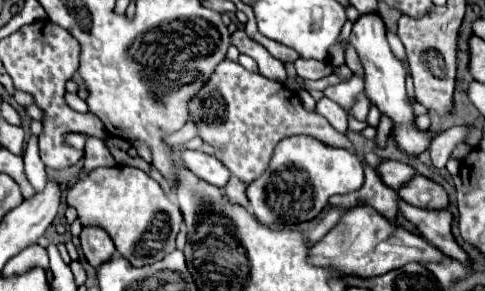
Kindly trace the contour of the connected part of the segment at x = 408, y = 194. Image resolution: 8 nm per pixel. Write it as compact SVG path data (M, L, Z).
M414 176L406 186L400 188L402 200L414 200L416 208L430 208L430 210L444 210L450 206L448 192L426 176Z

